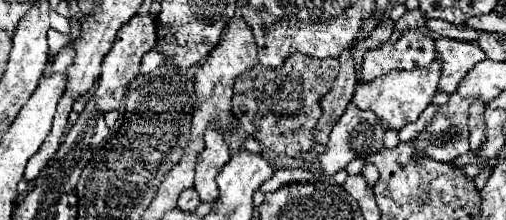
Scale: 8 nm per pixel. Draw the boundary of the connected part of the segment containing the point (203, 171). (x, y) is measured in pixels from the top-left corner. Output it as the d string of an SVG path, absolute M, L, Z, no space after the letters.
M214 127L206 129L204 135L204 151L198 155L196 163L196 191L200 195L200 201L210 201L218 197L218 185L216 185L216 175L224 167L226 159L230 159L230 149L220 131Z

